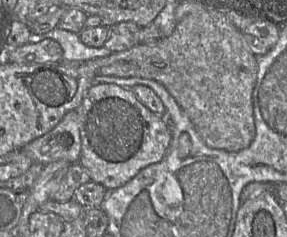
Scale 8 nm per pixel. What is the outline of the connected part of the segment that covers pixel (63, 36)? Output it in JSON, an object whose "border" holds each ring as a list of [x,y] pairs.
{"border":[[[55,28],[47,33],[44,34],[32,34],[29,35],[29,42],[28,43],[38,43],[44,39],[50,39],[58,42],[62,48],[63,51],[63,60],[60,63],[60,65],[64,66],[79,66],[79,64],[83,63],[83,61],[106,57],[110,55],[112,52],[105,47],[100,48],[92,48],[89,46],[86,46],[81,40],[78,34],[72,33],[67,30],[62,30],[59,28]]]}

